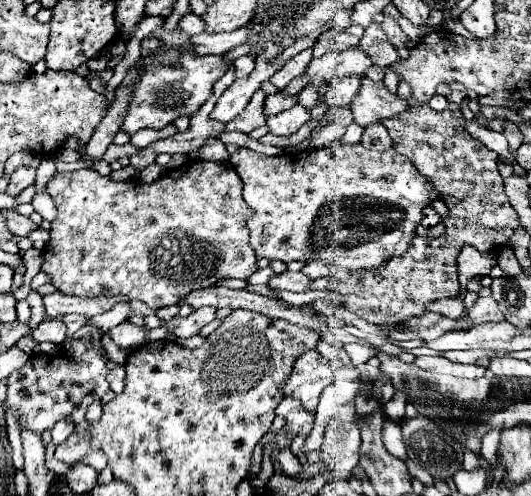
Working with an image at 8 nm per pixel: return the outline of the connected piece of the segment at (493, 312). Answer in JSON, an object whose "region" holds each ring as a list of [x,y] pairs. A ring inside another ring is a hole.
{"region":[[[488,296],[488,298],[478,298],[476,304],[468,310],[468,318],[474,324],[484,324],[484,322],[504,322],[504,314],[500,314],[500,308],[496,306],[496,302]]]}

